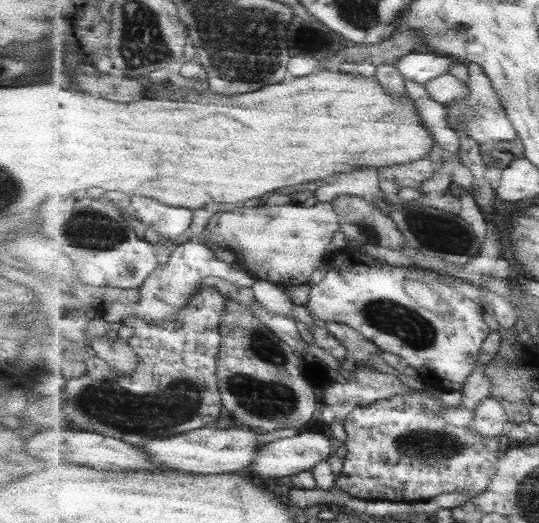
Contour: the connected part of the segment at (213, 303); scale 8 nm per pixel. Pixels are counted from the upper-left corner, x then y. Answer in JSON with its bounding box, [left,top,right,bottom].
[56,286,227,447]

